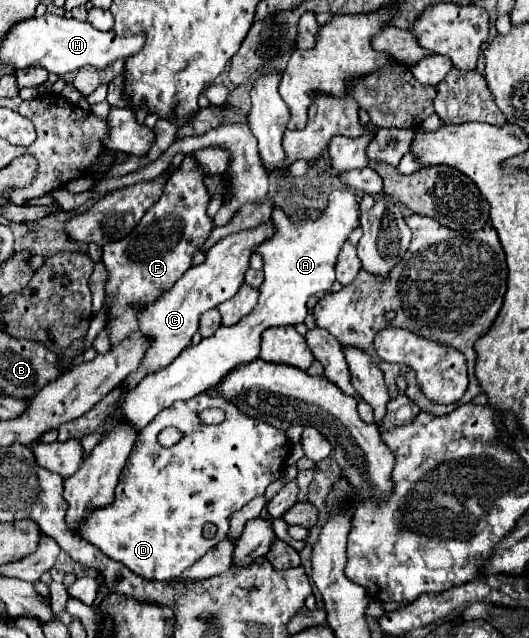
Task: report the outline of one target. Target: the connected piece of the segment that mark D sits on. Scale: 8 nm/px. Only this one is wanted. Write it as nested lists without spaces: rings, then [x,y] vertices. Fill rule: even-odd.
[[[199,394],[191,400],[175,402],[173,406],[157,414],[157,418],[153,418],[153,422],[149,422],[149,426],[139,432],[135,450],[131,452],[123,474],[119,476],[115,500],[105,508],[91,510],[87,518],[79,524],[79,532],[103,554],[125,564],[141,578],[175,580],[189,566],[201,560],[213,546],[217,546],[221,538],[227,536],[229,516],[243,508],[243,504],[247,504],[251,498],[261,496],[265,488],[281,476],[287,456],[289,442],[285,438],[285,432],[241,414],[233,404],[225,402],[223,398],[209,398],[205,394]],[[207,408],[221,408],[225,412],[225,420],[215,426],[203,424],[199,420],[199,412]],[[167,426],[175,426],[183,432],[183,438],[171,448],[165,448],[157,442],[157,434]],[[205,522],[213,522],[217,526],[217,534],[211,540],[201,538],[201,528]]]

